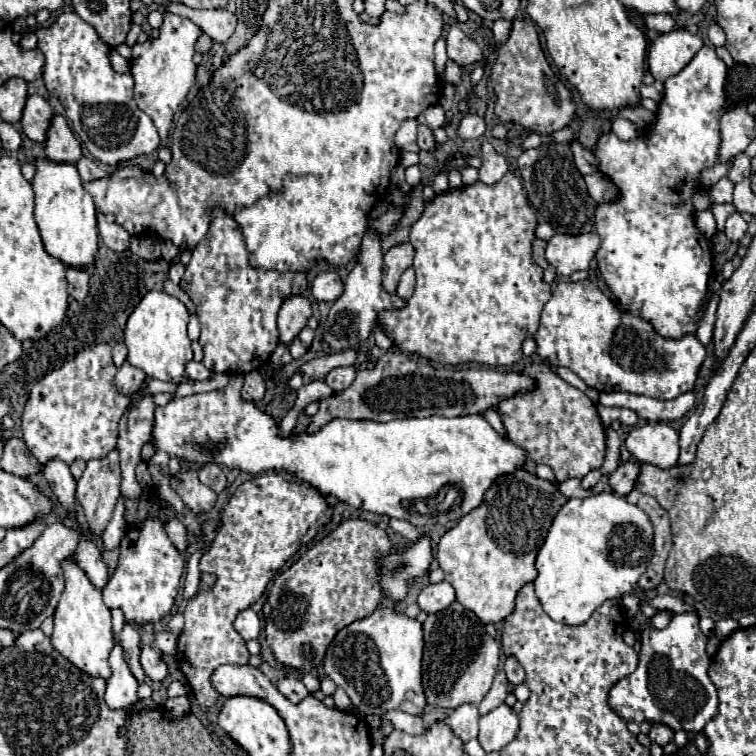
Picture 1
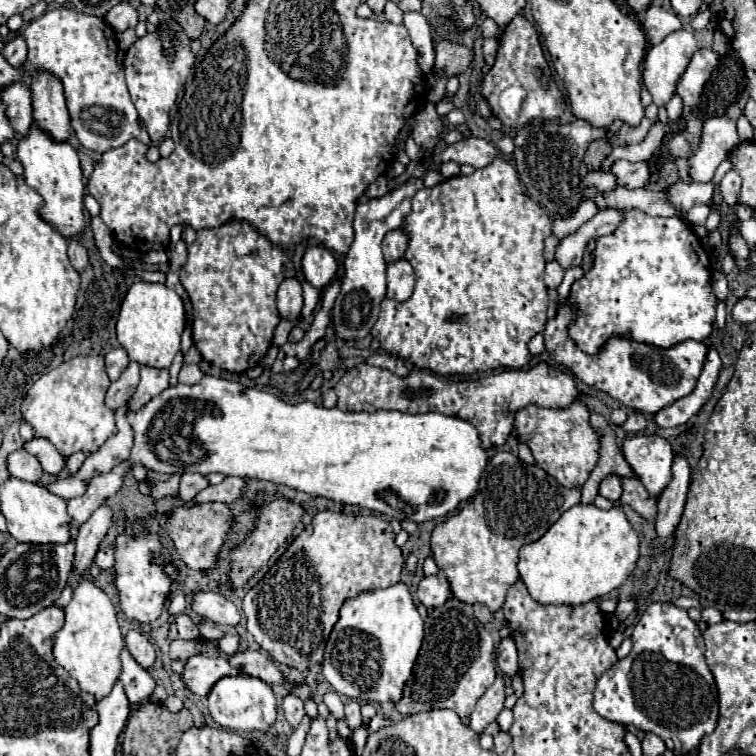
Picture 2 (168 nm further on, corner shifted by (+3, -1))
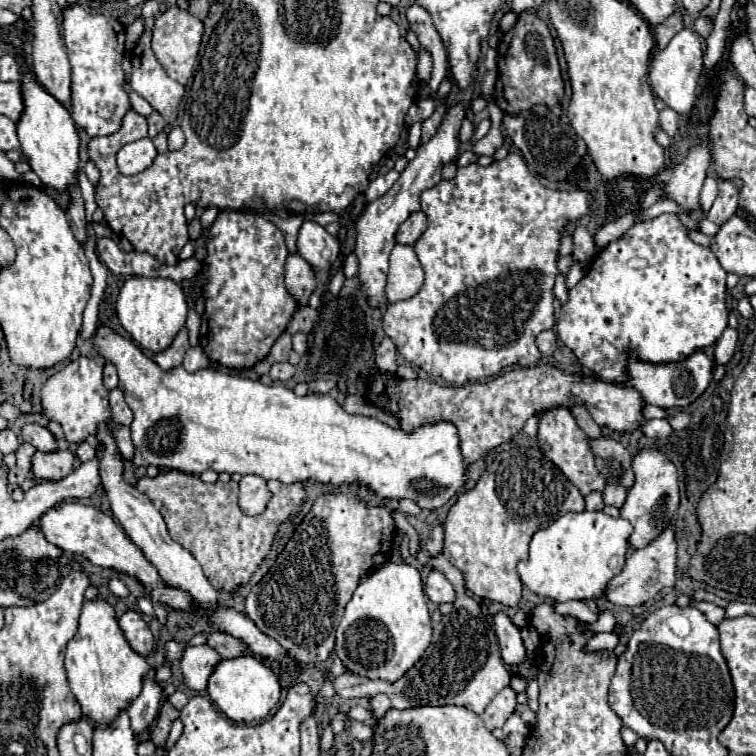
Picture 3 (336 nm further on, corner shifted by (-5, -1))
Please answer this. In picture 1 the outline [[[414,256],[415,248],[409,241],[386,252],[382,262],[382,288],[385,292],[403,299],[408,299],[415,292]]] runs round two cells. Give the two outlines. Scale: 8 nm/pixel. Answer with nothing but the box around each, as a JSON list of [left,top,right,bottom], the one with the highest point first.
[[382,243,415,294],[397,267,416,299]]

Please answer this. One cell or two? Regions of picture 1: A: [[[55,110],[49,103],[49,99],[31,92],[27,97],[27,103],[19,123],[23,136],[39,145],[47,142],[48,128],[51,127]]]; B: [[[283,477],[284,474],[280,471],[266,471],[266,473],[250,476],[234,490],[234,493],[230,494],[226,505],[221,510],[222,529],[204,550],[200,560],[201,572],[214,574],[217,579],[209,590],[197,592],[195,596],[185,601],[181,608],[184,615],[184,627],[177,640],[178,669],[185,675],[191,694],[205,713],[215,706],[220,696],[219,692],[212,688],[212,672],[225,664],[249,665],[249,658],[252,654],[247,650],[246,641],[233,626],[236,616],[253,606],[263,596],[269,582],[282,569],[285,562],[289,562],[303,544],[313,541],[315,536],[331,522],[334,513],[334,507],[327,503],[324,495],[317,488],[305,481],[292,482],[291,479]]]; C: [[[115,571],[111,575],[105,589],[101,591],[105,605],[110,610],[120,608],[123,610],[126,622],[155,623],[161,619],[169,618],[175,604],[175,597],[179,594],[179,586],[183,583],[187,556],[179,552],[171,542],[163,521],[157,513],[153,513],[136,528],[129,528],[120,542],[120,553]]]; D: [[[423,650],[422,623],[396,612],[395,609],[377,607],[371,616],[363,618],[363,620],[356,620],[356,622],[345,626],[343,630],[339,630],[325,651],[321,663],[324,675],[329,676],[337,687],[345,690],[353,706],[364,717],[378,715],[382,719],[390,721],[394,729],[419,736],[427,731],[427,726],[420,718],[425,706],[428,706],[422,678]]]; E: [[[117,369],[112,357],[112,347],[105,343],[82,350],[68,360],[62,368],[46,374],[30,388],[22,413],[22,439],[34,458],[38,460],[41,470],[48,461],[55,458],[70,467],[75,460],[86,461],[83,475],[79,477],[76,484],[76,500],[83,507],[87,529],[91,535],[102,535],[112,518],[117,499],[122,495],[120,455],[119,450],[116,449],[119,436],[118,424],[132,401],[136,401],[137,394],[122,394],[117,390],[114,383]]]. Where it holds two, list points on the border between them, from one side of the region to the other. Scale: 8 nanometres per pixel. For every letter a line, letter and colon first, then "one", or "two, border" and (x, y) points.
A: one
B: one
C: one
D: two, border (381, 716), (391, 709), (399, 709), (419, 717)
E: two, border (115, 449), (111, 449), (100, 458), (88, 459), (86, 461)

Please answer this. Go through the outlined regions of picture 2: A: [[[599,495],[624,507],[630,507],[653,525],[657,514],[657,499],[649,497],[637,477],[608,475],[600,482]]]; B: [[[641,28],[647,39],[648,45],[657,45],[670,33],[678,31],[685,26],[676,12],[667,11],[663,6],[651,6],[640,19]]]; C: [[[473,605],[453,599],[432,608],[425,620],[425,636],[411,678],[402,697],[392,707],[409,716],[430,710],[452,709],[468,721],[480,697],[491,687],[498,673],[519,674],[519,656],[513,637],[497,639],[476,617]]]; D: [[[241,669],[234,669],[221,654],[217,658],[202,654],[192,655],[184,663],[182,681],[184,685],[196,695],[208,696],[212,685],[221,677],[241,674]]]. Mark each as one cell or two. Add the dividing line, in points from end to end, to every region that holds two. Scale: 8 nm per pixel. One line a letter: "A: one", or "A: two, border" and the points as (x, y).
A: two, border (619, 476), (621, 494), (618, 503)
B: one
C: two, border (497, 641), (494, 649), (498, 672)
D: one

